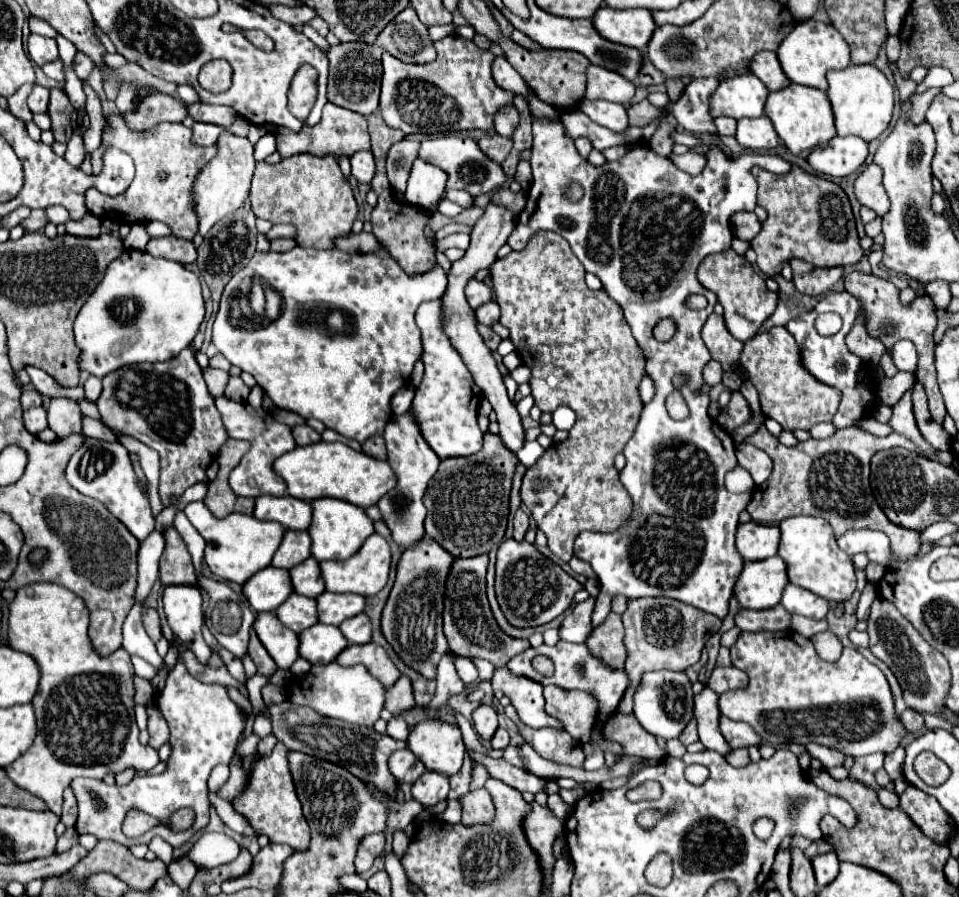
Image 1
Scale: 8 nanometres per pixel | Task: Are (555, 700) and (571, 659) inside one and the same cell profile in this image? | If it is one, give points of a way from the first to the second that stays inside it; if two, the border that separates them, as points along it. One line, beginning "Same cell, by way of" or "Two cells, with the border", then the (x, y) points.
Two cells, with the border (545, 686), (559, 685), (561, 688), (567, 690), (584, 690), (585, 692), (591, 693), (599, 701), (600, 715)

